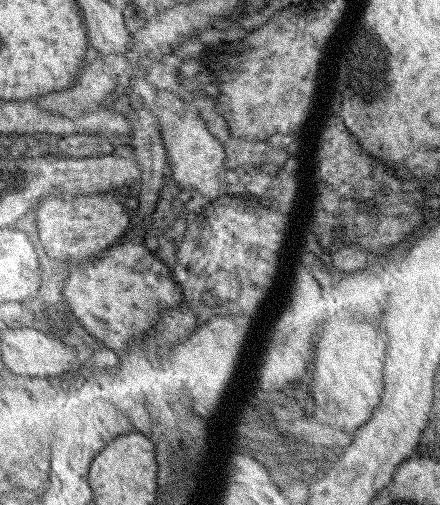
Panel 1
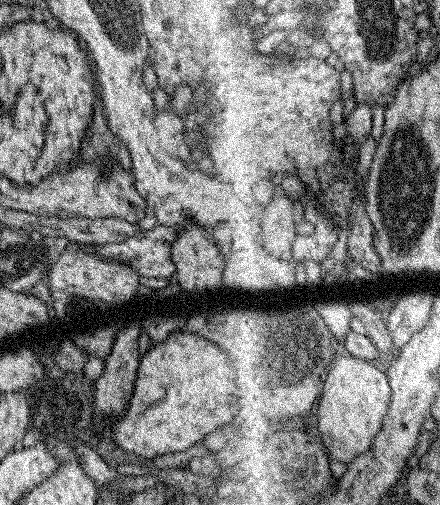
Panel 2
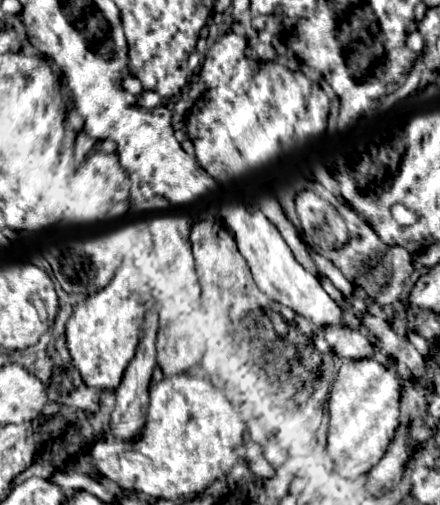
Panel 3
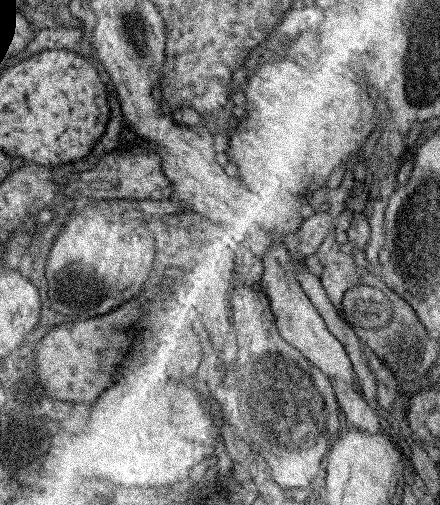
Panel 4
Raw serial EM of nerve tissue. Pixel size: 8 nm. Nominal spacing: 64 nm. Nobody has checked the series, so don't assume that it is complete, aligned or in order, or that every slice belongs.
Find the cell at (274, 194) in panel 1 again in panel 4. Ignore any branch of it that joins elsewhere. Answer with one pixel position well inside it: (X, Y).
(314, 230)

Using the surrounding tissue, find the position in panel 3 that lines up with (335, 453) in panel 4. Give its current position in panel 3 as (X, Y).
(334, 390)

